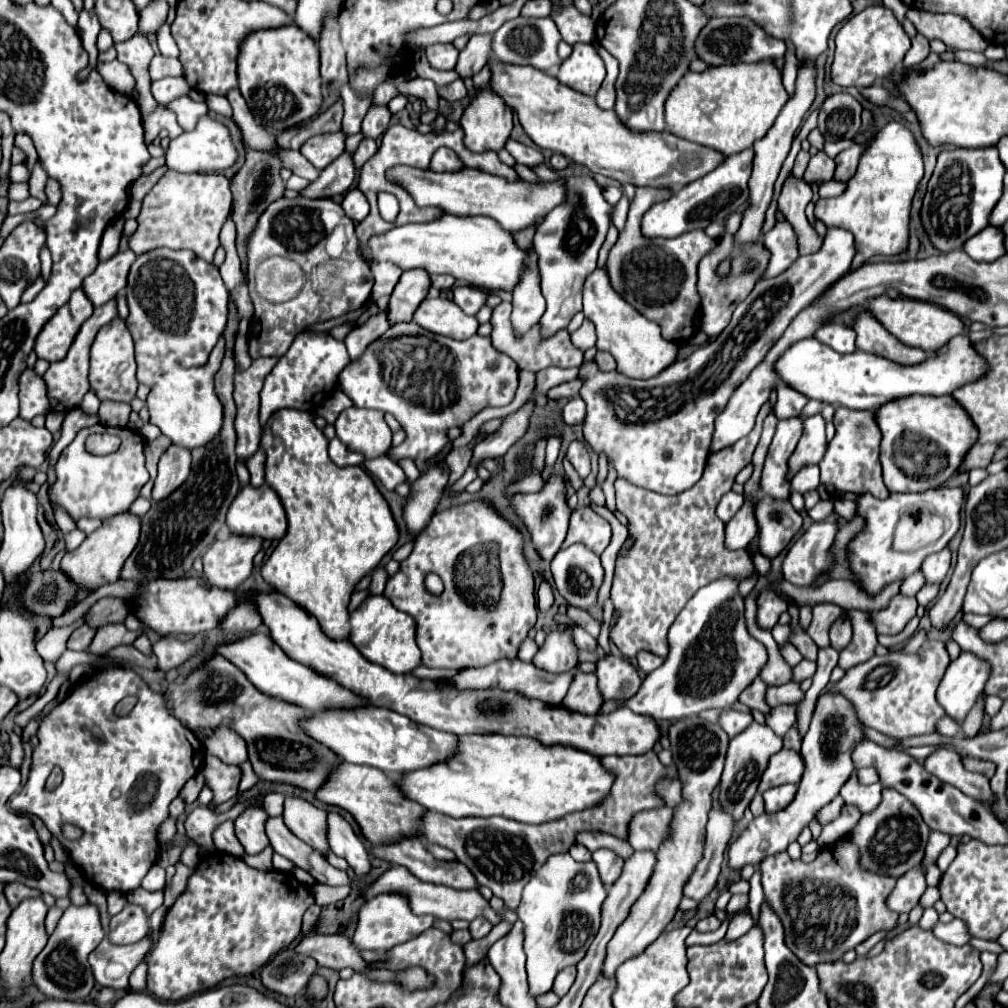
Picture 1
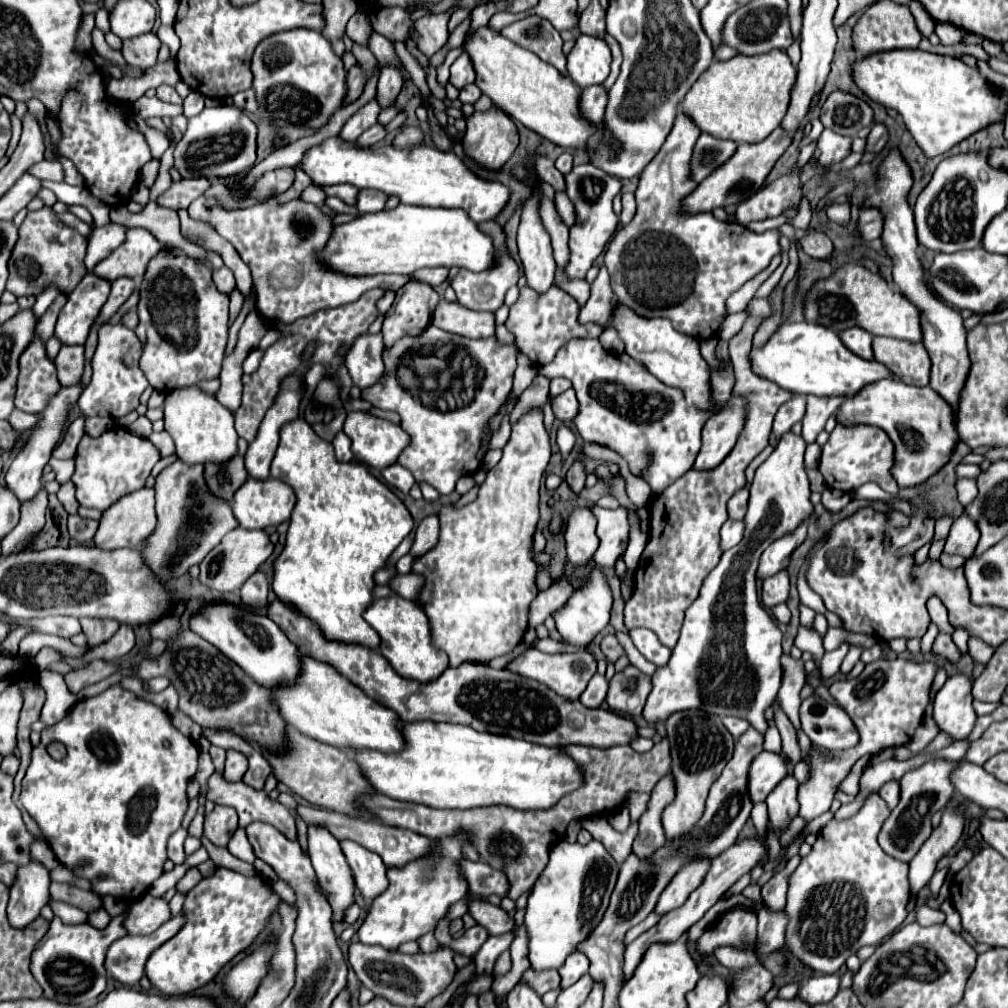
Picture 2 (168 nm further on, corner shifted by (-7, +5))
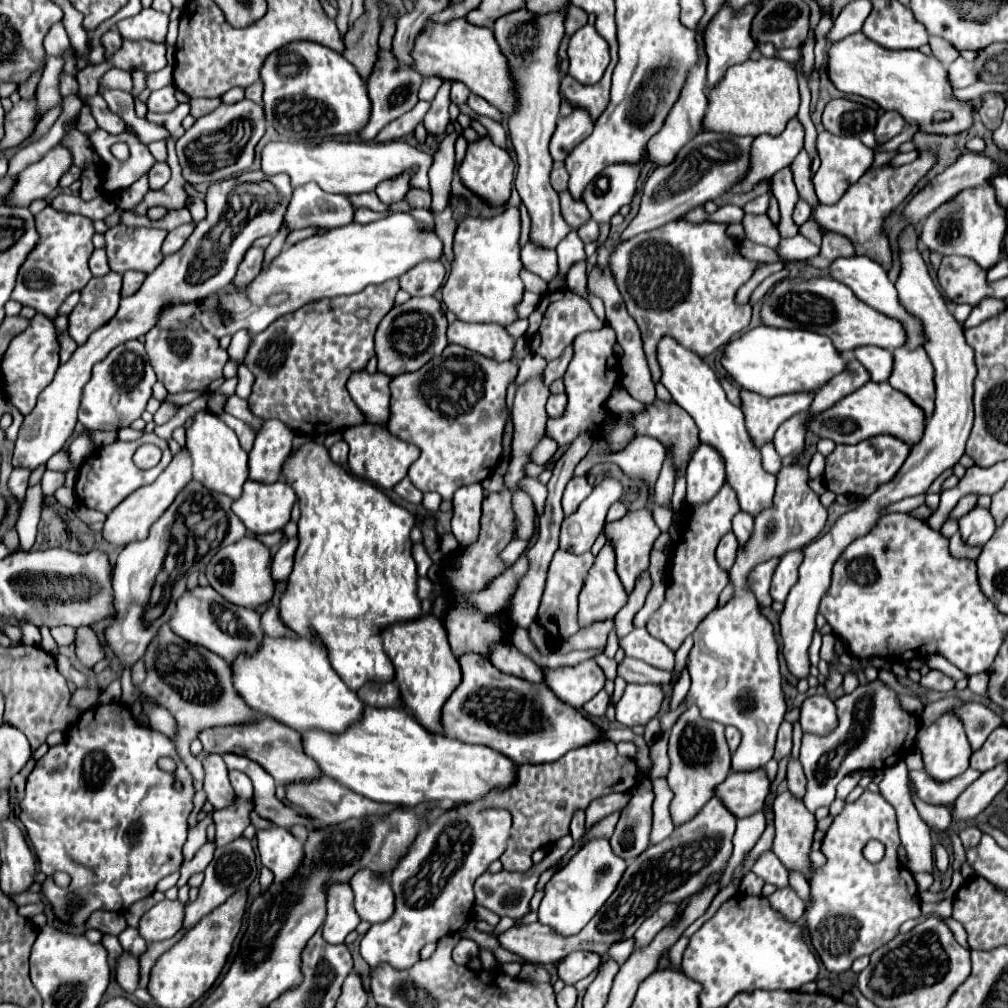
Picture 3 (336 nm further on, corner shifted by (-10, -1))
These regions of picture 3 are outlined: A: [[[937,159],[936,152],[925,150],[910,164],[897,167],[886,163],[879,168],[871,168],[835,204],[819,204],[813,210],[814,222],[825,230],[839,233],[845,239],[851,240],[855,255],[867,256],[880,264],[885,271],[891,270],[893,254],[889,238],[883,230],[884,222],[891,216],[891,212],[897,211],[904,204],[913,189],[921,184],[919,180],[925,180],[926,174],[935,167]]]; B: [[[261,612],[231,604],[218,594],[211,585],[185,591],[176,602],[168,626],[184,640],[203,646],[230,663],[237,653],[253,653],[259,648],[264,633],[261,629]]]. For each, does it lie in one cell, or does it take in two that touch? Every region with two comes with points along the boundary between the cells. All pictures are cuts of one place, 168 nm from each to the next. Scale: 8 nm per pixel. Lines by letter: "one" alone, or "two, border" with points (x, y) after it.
A: one
B: one

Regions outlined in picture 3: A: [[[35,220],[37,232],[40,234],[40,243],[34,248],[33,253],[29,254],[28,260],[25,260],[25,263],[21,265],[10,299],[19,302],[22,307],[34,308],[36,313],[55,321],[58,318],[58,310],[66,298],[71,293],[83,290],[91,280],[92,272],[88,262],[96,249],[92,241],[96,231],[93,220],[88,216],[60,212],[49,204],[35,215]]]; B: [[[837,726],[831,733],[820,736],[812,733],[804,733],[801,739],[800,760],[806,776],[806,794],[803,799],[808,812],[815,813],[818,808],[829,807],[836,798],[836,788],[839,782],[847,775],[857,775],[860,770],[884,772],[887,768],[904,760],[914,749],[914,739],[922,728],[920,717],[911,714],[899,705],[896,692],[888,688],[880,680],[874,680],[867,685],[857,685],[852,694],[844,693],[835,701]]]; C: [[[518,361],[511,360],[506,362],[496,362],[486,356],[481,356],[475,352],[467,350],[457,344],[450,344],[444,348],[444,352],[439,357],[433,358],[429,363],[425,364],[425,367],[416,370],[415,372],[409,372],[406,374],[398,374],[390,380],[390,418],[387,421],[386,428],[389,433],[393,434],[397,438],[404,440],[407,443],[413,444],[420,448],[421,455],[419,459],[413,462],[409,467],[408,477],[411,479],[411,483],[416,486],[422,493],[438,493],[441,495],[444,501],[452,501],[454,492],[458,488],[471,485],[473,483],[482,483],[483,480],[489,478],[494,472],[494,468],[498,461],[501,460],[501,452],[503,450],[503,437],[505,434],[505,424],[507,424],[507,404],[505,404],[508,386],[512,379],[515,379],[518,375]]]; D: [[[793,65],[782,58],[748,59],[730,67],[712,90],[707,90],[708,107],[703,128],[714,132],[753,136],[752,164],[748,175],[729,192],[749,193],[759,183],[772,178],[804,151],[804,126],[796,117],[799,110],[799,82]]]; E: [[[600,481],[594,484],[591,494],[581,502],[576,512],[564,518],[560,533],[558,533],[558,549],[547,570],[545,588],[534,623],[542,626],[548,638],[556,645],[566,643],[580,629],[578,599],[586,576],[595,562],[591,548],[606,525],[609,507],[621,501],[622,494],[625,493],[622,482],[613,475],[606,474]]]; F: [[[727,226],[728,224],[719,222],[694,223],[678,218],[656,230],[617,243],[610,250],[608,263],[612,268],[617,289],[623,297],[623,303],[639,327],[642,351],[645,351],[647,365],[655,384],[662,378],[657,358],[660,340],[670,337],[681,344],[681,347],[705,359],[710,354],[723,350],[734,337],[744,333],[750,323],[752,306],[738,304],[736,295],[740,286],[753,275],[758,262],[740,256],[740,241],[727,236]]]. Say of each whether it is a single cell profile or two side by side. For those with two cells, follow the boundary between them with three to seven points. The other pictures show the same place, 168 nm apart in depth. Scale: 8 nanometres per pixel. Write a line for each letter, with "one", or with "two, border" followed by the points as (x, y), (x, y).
A: one
B: one
C: one
D: two, border (795, 117), (778, 134), (761, 133), (754, 137)
E: two, border (558, 549), (565, 549), (575, 554), (590, 551)
F: one

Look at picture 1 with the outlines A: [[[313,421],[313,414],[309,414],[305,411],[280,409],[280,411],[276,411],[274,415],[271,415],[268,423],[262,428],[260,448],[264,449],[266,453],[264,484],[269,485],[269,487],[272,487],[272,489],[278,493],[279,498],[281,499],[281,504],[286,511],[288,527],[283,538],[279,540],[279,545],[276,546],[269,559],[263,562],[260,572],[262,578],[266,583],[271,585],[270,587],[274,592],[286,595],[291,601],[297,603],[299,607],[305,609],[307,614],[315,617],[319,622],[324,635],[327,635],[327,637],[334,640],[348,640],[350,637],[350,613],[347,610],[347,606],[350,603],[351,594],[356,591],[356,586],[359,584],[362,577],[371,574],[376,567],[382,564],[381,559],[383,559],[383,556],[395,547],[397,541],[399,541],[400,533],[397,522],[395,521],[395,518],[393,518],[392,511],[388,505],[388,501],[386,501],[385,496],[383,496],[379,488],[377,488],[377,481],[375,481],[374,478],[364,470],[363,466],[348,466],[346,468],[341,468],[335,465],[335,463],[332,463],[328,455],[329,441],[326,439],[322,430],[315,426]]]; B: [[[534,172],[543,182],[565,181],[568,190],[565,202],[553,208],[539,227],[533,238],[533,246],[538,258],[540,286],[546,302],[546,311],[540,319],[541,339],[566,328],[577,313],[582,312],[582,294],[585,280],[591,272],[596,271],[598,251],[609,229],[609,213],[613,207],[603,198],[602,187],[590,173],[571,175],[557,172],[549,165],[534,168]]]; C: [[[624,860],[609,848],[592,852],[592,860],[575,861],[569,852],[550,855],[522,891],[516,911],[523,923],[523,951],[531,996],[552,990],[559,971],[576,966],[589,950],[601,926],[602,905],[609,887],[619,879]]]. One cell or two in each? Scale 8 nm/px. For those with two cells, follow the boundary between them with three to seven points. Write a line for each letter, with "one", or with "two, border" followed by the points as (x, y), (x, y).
A: one
B: one
C: two, border (592, 859), (599, 875), (607, 890)

